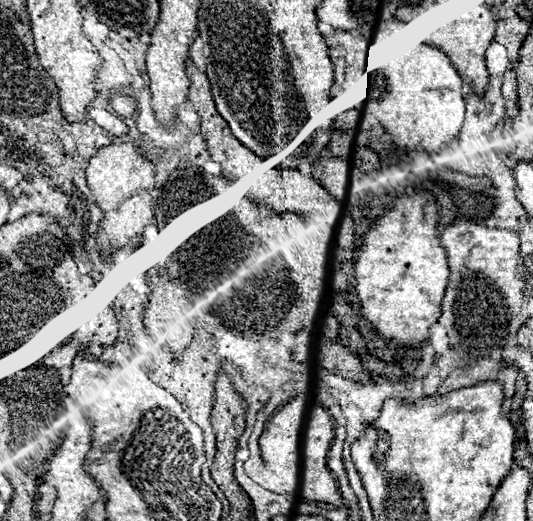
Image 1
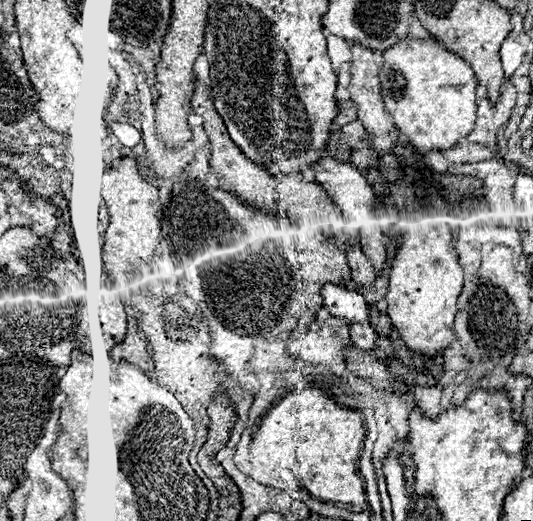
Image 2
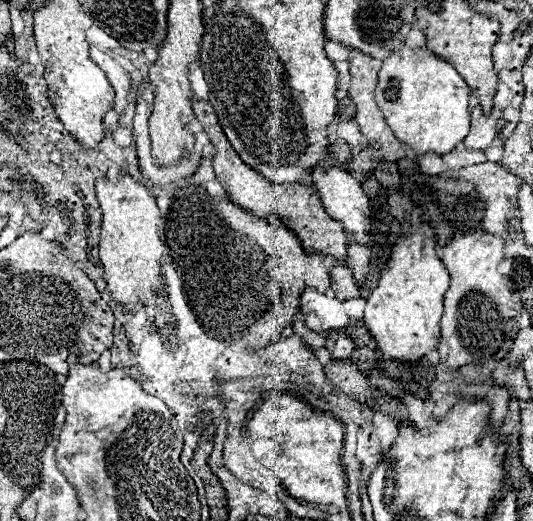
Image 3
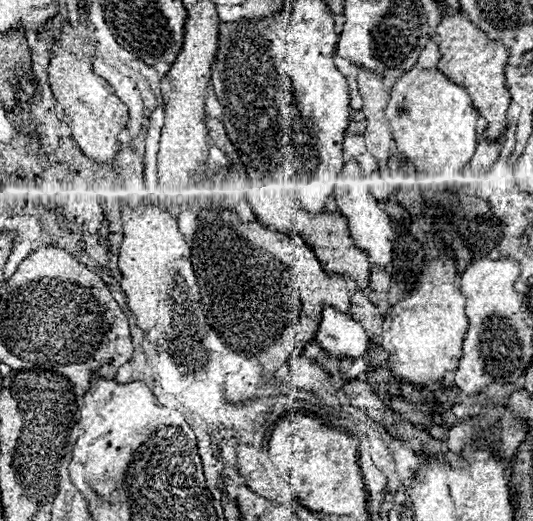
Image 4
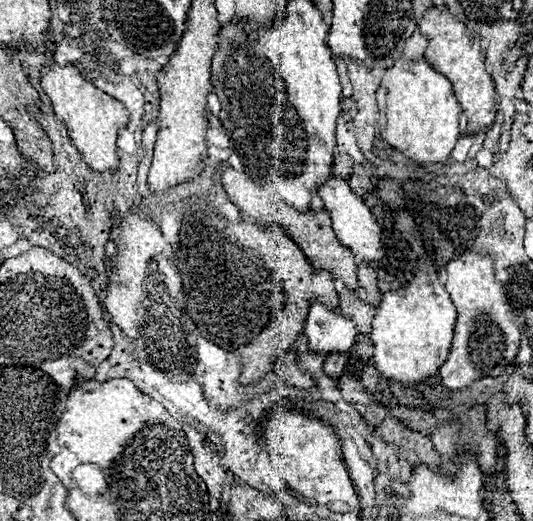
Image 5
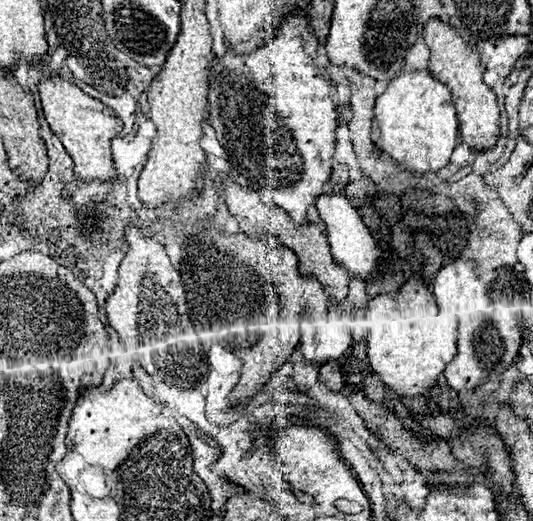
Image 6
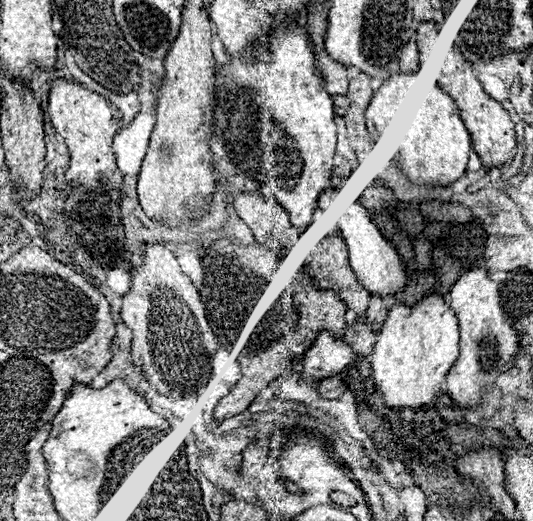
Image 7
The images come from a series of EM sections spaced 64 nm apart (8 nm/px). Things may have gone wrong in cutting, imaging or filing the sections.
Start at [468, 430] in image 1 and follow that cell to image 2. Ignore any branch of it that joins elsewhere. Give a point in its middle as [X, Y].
[446, 481]

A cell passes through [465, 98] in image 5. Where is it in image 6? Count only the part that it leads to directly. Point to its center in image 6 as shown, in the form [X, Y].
[452, 59]

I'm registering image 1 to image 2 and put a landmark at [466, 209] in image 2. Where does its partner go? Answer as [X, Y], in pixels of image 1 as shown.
[467, 209]

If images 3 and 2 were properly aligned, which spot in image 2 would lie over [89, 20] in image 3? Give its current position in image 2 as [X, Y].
[72, 20]

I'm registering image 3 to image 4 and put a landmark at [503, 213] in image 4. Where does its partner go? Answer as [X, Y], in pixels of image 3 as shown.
[482, 198]

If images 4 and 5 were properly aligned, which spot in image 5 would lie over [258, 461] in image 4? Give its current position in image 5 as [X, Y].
[247, 449]

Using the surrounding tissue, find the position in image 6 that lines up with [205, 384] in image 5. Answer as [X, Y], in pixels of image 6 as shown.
[210, 382]

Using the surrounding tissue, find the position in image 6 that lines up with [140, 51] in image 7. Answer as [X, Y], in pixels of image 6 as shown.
[139, 63]

